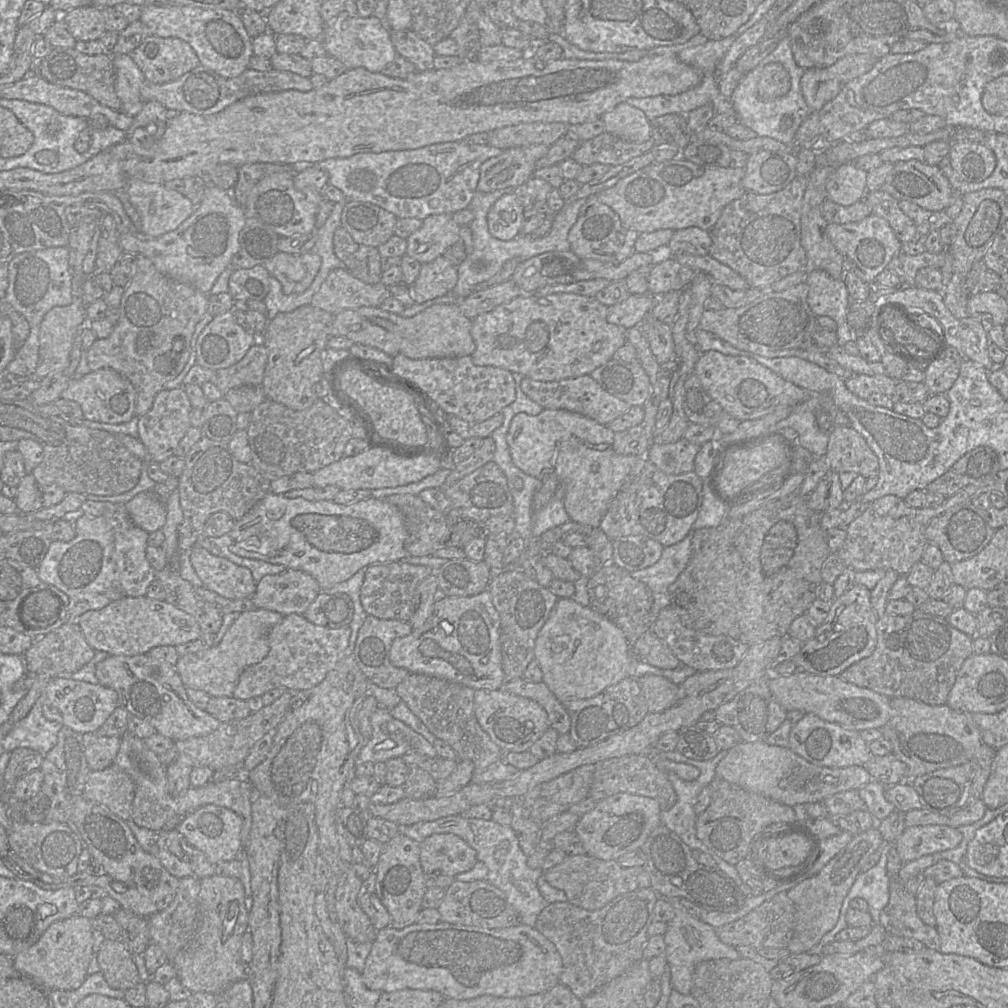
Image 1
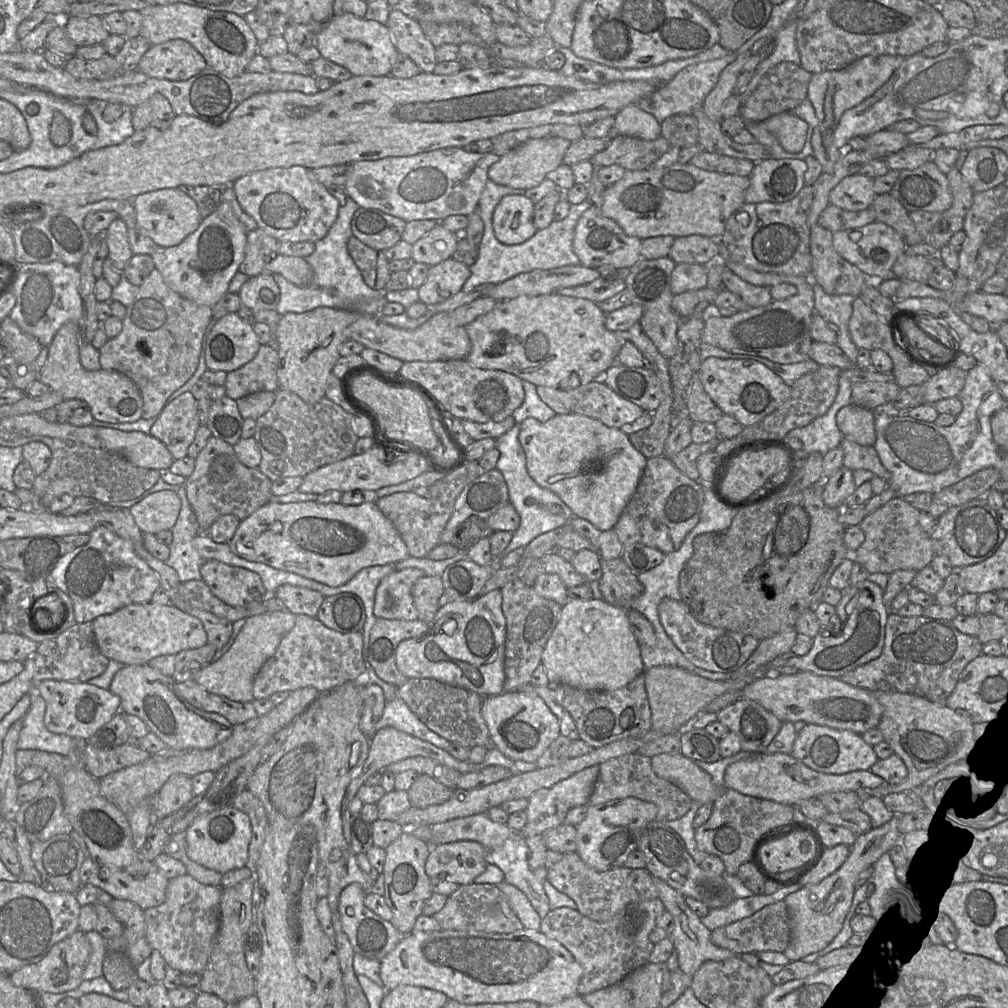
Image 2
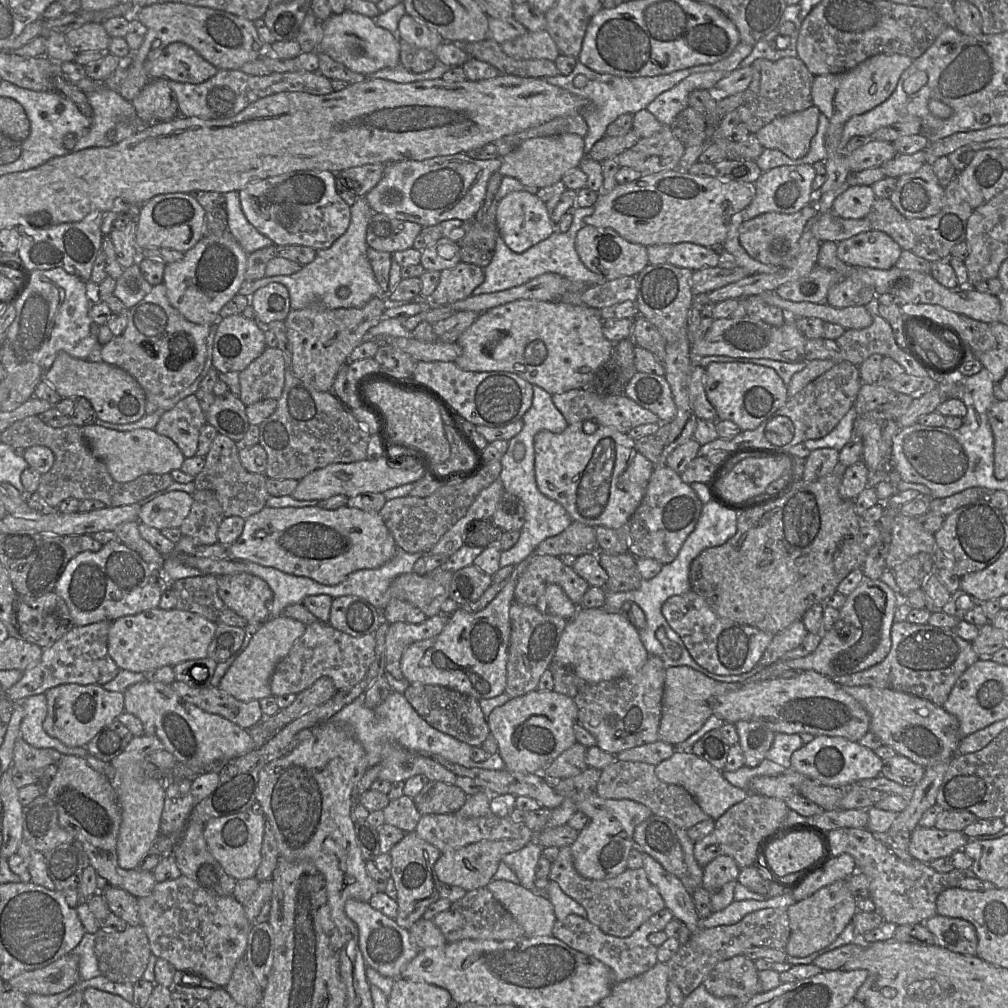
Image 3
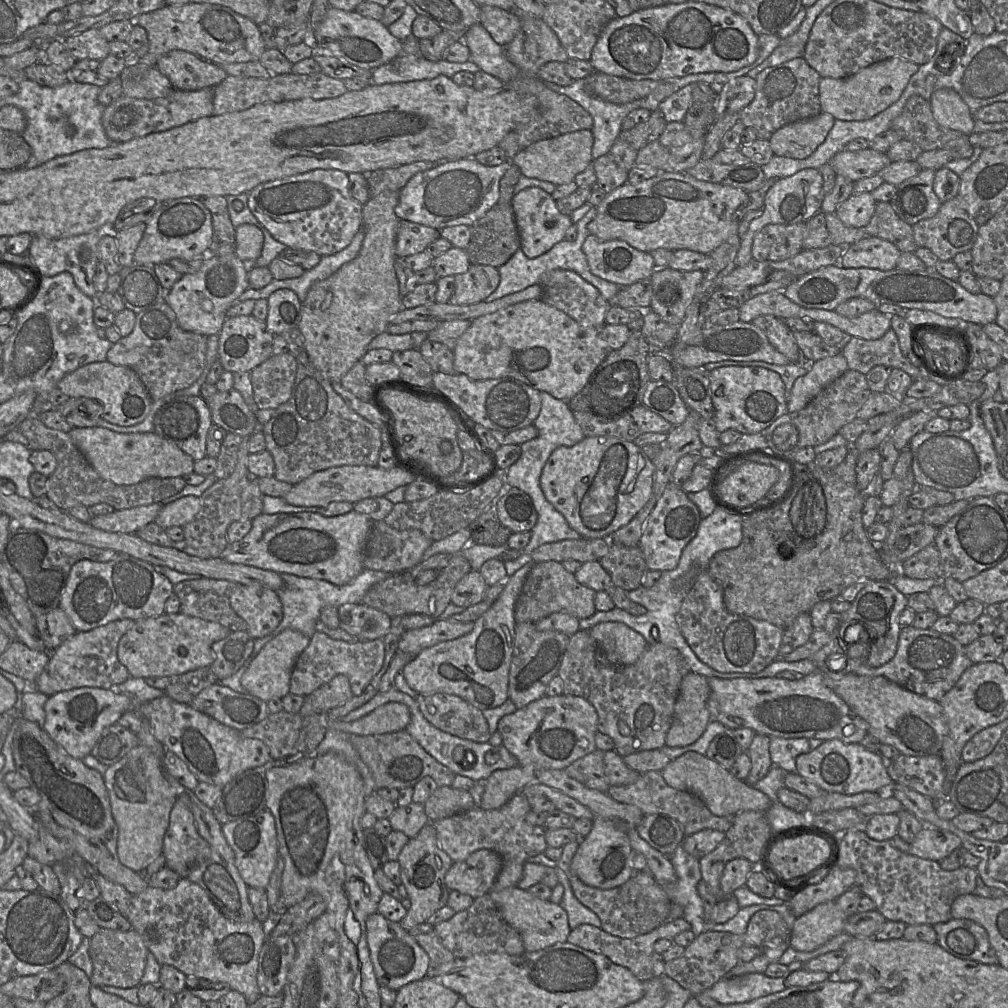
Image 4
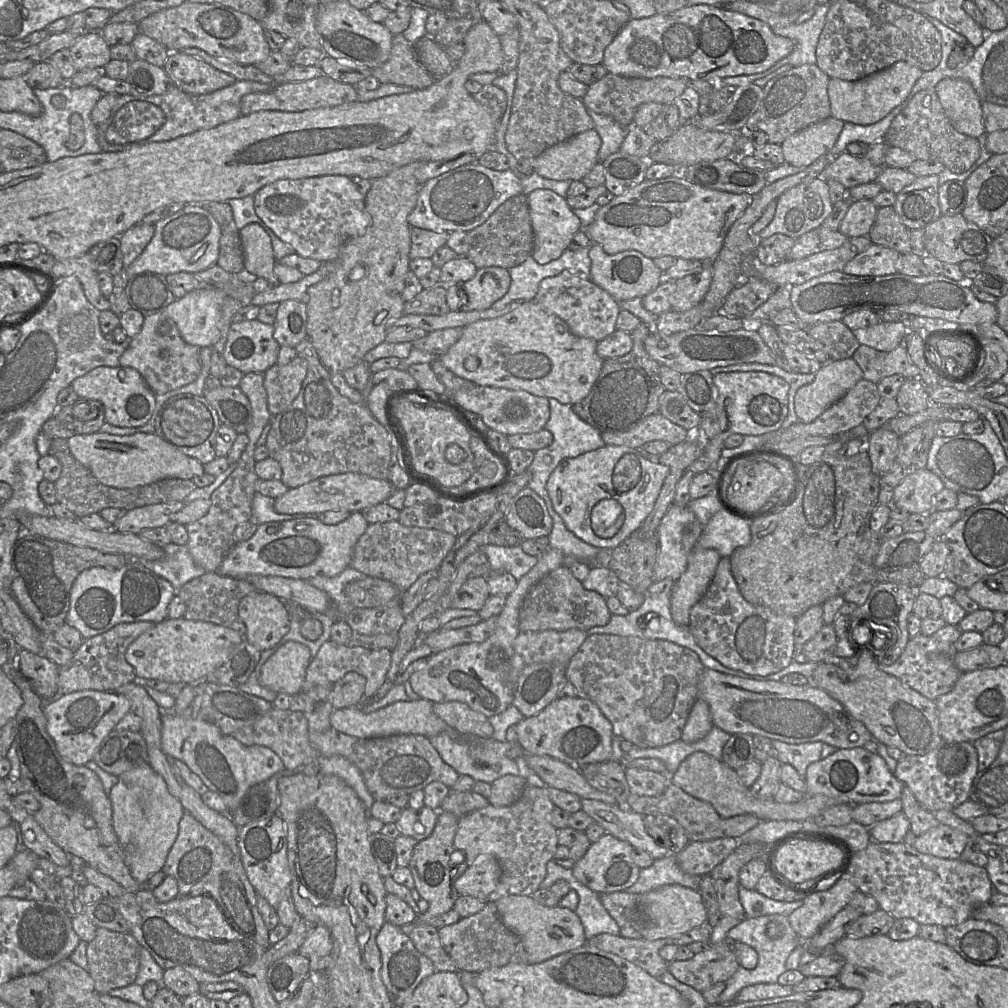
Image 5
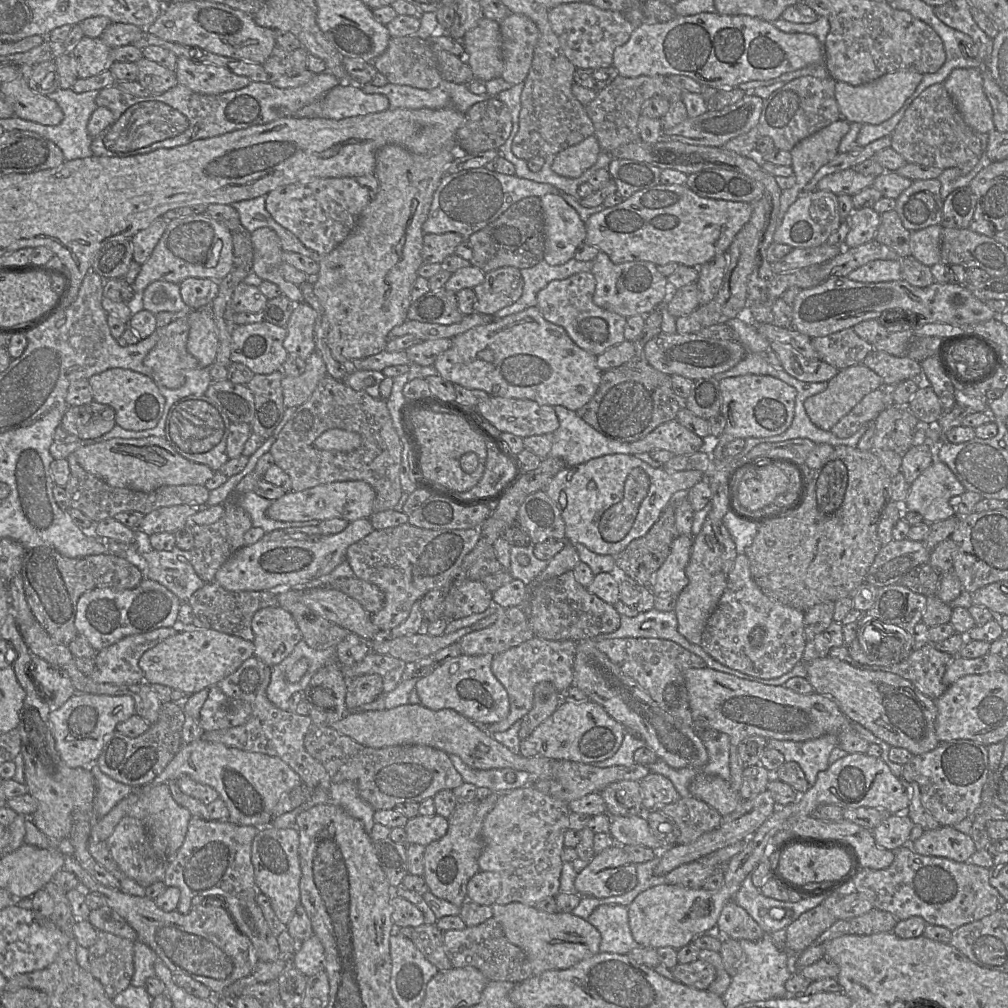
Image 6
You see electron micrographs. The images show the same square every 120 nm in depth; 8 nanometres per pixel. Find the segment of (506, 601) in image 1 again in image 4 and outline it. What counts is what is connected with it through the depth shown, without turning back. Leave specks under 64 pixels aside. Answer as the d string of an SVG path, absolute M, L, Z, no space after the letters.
M516 623L509 668L508 697L517 709L546 695L549 682L558 674L569 638L558 631L540 631L534 623Z

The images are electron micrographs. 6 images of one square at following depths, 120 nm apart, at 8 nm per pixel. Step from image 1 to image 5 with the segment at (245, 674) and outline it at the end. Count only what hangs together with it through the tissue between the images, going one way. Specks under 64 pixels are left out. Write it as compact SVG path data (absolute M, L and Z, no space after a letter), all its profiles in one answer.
M332 640L324 642L318 653L311 659L305 675L301 692L316 686L332 687L348 672L356 672L365 680L364 700L370 698L383 684L391 664L391 651L385 648L371 650L360 646L340 645Z

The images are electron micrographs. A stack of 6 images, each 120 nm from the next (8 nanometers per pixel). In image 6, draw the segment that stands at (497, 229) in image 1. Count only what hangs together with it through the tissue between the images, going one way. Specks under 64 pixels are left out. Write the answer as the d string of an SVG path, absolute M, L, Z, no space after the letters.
M546 194L539 198L545 224L543 260L551 266L564 264L574 257L577 247L585 241L585 223L561 196Z

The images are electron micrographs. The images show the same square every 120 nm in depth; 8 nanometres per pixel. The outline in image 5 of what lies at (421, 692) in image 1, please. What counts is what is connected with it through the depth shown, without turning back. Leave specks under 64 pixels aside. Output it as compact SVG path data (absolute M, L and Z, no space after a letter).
M435 702L432 704L432 709L439 718L461 735L492 737L493 727L488 718L462 702Z

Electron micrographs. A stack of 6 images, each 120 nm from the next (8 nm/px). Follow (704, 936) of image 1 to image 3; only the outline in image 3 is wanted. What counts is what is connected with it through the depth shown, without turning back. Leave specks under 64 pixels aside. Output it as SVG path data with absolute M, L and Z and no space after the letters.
M641 852L643 869L648 880L658 890L664 900L665 907L669 909L674 918L694 933L699 929L700 918L696 911L691 895L684 887L681 880L671 874L654 858Z

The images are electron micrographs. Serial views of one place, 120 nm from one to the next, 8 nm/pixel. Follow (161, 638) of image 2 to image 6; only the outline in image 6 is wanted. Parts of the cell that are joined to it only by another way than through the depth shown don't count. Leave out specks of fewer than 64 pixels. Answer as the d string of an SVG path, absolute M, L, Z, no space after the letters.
M193 624L183 625L177 634L147 650L139 660L139 667L148 682L191 695L217 685L253 656L254 651L251 641L212 629L198 629Z

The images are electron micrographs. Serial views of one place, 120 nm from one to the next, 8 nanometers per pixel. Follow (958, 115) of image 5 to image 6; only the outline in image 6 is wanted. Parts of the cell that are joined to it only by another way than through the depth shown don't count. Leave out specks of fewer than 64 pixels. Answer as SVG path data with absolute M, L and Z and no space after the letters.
M954 69L943 84L965 123L974 132L984 134L995 130L993 111L983 90L980 69Z

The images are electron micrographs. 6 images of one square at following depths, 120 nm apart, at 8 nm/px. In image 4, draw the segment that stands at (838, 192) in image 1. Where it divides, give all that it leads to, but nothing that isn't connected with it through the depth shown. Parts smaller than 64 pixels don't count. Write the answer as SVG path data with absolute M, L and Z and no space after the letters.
M871 193L852 194L842 202L834 212L846 226L865 228L875 211L876 201Z

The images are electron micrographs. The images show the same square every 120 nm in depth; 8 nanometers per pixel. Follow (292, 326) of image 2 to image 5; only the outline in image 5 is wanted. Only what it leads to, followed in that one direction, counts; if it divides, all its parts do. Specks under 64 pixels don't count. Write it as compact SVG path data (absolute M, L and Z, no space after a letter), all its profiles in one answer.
M413 162L372 180L371 188L365 196L365 208L370 218L367 230L362 236L350 239L338 257L330 262L331 272L308 288L307 338L330 373L342 373L364 360L369 350L385 341L393 322L404 314L403 290L411 261L411 226L408 216L416 205L422 185L417 180L417 171L423 163L426 162Z

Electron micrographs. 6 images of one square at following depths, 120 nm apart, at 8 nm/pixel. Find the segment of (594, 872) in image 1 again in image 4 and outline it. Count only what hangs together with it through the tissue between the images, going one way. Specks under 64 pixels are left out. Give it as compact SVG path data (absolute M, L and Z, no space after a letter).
M579 838L564 845L557 864L568 877L575 897L597 914L602 930L614 936L634 938L652 931L667 921L672 903L648 870L634 872L628 881L612 889L599 889L586 885L571 871L571 862L578 846Z

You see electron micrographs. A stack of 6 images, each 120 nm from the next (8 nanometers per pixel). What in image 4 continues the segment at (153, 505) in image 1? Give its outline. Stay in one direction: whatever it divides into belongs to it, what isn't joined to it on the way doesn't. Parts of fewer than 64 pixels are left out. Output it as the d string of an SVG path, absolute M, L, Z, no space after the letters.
M193 495L183 496L163 505L154 522L163 529L184 527L191 522L201 508L201 499Z

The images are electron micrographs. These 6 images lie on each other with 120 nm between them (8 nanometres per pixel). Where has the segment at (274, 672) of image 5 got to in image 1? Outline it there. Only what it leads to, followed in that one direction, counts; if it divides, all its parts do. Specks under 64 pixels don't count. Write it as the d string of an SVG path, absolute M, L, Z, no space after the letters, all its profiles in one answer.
M261 608L241 612L219 644L202 652L179 657L175 668L185 687L202 690L211 697L232 697L241 673L268 655L268 633L283 618L278 612Z

